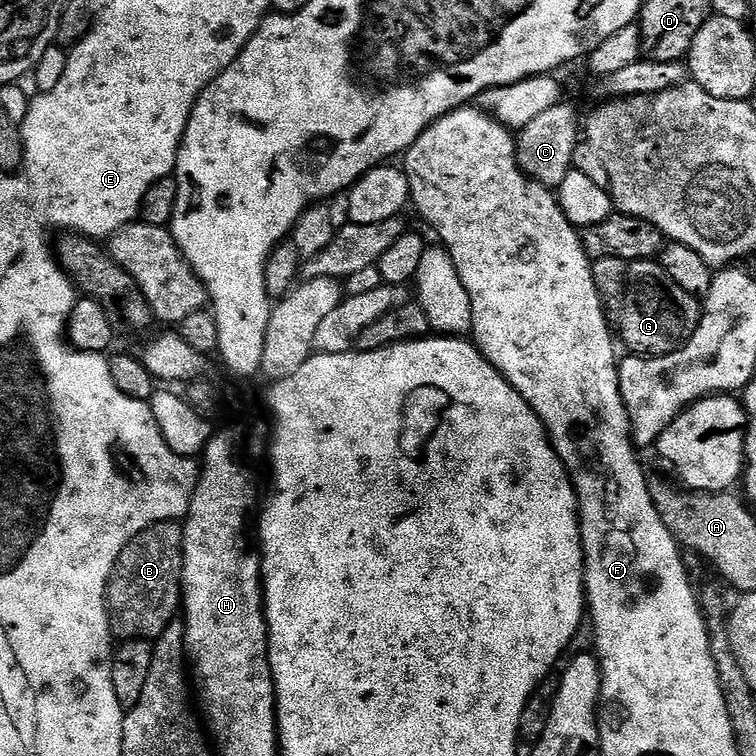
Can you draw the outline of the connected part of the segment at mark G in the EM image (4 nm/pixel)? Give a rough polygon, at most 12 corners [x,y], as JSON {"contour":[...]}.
{"contour":[[656,260],[628,266],[618,336],[665,356],[698,330],[702,304]]}

